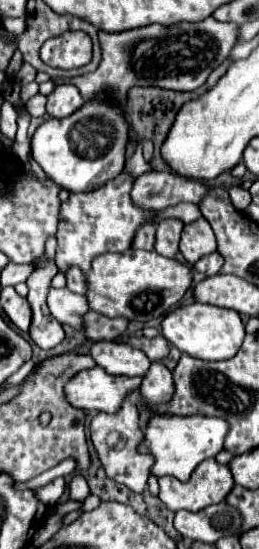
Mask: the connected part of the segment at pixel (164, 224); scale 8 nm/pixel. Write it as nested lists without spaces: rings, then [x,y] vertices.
[[[166,218],[158,222],[158,230],[156,230],[156,246],[154,250],[162,256],[174,258],[178,252],[178,242],[180,242],[180,232],[182,232],[184,224],[178,218]]]

